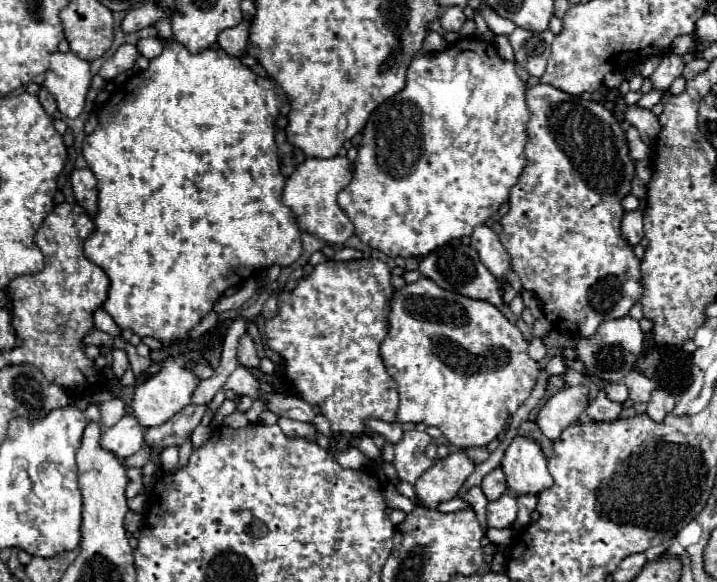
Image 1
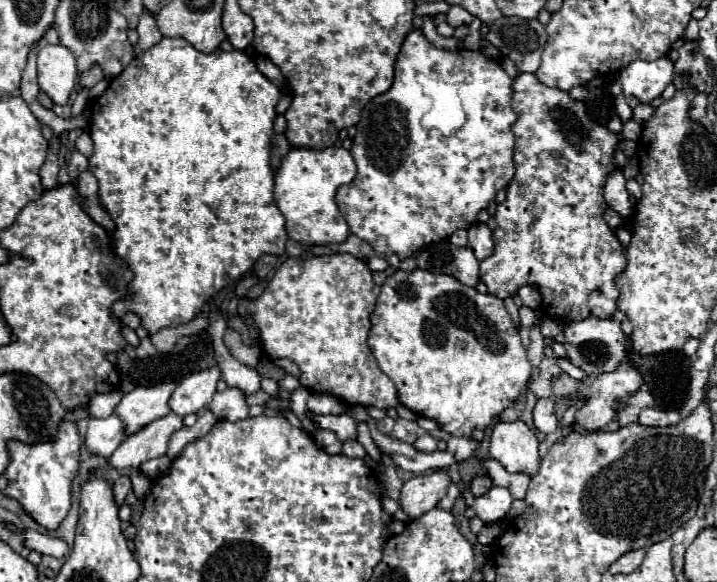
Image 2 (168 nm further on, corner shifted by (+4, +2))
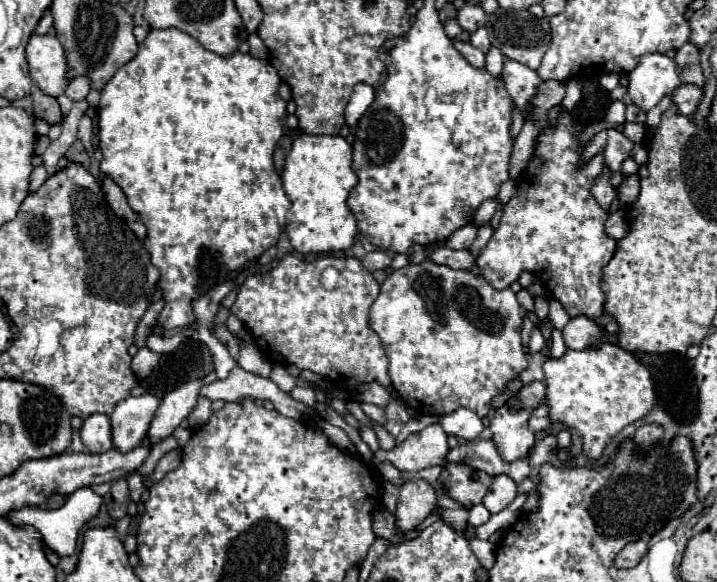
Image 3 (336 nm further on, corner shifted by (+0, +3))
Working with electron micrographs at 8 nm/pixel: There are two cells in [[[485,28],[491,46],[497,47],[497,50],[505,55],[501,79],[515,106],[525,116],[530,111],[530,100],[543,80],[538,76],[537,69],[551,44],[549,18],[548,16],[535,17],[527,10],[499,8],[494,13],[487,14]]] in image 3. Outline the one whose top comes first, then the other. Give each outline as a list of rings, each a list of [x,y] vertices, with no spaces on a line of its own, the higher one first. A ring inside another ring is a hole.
[[[499,8],[494,13],[487,14],[485,28],[491,46],[497,47],[505,58],[516,60],[532,71],[539,69],[542,58],[550,48],[552,35],[548,16],[535,17],[527,10]]]
[[[505,58],[501,79],[515,106],[525,116],[530,111],[530,100],[542,83],[537,71],[532,71],[516,60]]]

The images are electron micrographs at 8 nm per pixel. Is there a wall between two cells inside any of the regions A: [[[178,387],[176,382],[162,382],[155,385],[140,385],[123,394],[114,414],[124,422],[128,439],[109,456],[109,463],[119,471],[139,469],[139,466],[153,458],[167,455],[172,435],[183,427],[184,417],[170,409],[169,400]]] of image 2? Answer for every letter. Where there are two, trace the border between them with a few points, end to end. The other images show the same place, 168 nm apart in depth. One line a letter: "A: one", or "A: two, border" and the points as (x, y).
A: two, border (171, 411), (153, 419), (128, 435)

